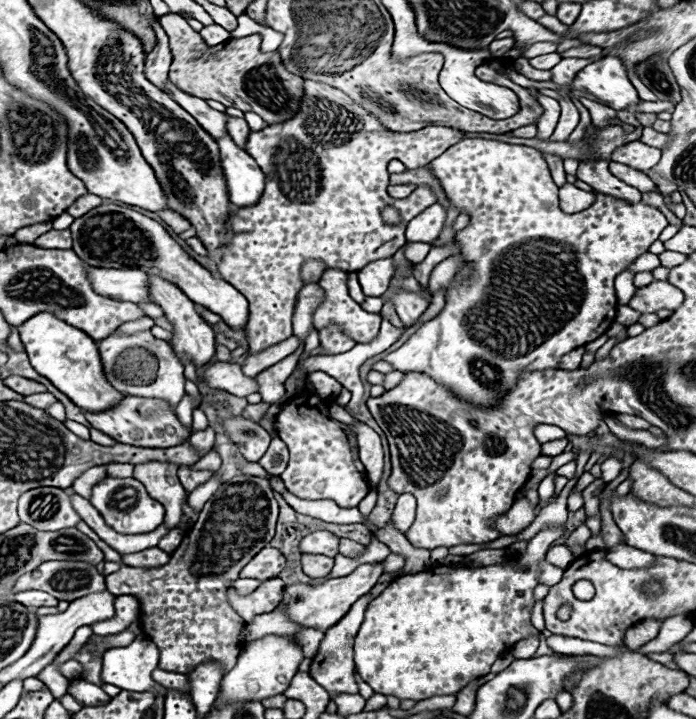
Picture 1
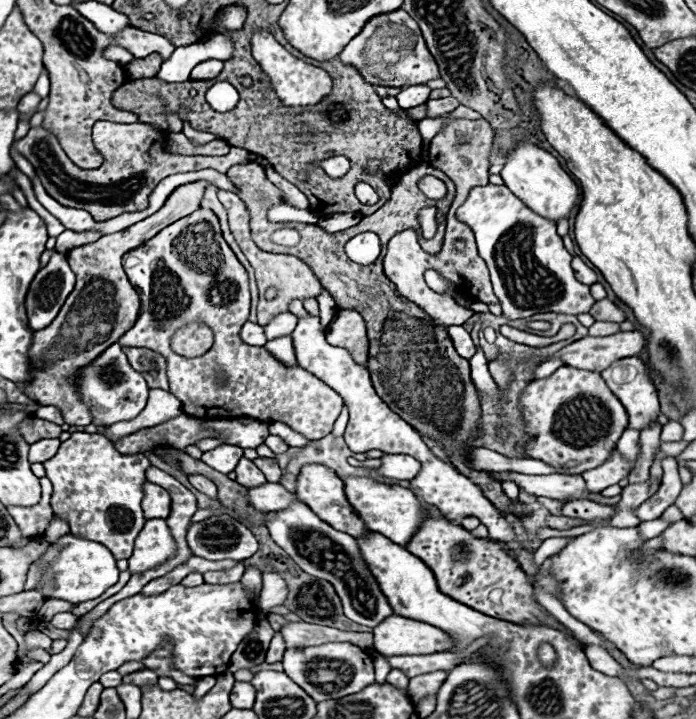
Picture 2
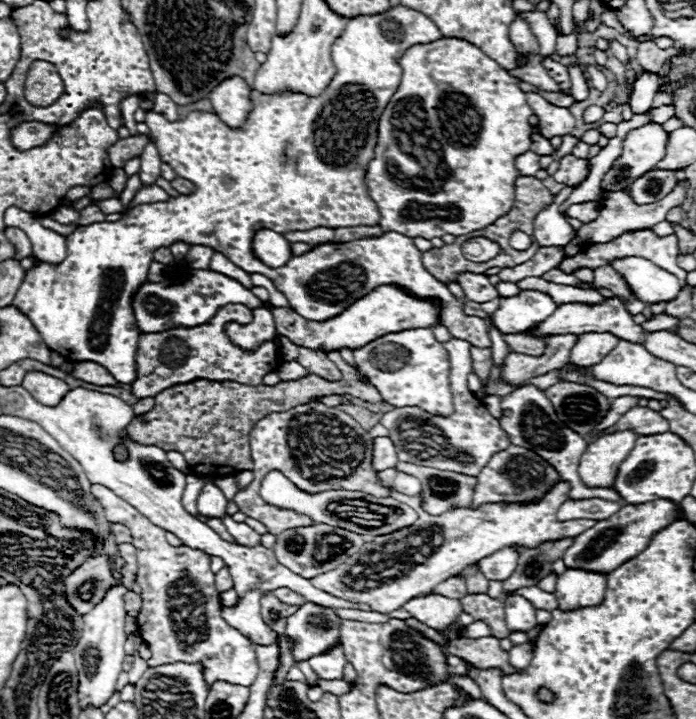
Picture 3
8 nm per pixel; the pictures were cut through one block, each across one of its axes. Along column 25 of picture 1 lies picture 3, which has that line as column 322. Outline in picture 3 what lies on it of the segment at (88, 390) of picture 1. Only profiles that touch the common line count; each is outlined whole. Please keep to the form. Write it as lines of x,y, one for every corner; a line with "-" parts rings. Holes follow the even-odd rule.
384,284
356,300
352,306
348,306
340,316
330,318
326,322
312,322
296,314
292,308
276,308
272,306
276,330
278,334
286,336
296,346
310,346
310,348
324,348
338,350
342,346
348,348
360,348
372,338
380,338
380,334
390,334
396,330
410,330
412,326
436,326
440,322
440,302
436,300
422,300
412,298
404,288
396,284

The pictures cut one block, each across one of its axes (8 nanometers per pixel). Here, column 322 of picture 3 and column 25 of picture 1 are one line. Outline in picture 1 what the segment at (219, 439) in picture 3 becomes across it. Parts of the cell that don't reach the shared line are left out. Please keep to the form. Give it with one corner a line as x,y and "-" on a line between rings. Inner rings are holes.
9,376
3,380
3,384
9,387
10,390
17,392
22,396
38,394
47,391
44,385
34,382
33,380
28,380
27,378
21,376

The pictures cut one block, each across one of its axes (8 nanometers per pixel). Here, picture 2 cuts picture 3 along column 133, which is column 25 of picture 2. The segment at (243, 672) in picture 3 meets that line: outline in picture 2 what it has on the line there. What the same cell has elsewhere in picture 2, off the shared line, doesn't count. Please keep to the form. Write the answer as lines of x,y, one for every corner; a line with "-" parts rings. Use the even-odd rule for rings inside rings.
42,478
42,498
36,506
8,506
8,512
12,514
12,518
24,532
24,536
28,538
26,542
12,544
14,548
20,548
20,546
28,544
30,540
40,538
44,534
46,526
50,524
50,520
54,516
52,508
50,508
50,494
52,494
52,484
48,478

